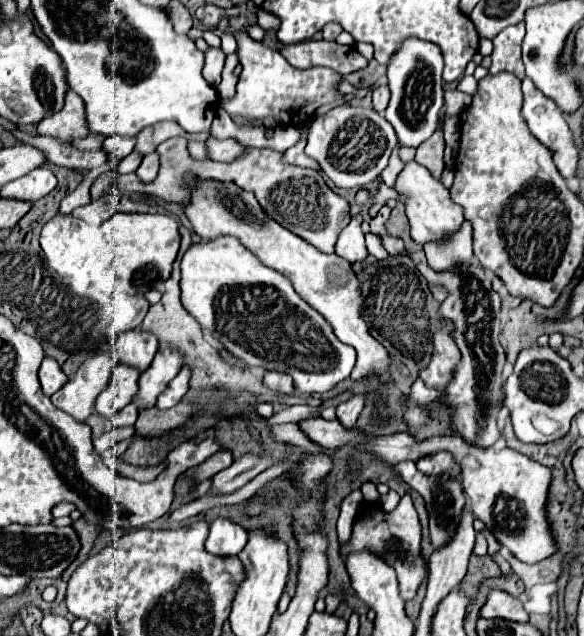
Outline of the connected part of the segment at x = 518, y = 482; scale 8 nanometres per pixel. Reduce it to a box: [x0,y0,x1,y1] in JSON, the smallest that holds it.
[300,416,556,564]

